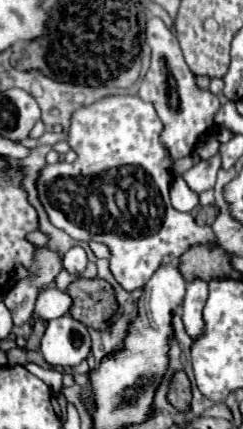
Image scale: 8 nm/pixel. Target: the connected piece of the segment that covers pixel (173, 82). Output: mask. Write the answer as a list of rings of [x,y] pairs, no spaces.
[[[151,17],[147,21],[147,43],[151,47],[151,65],[141,81],[139,97],[155,105],[155,111],[163,123],[161,143],[167,149],[169,159],[177,161],[181,157],[191,155],[201,137],[209,135],[215,129],[215,115],[221,103],[217,95],[213,95],[211,91],[203,91],[195,83],[195,75],[187,67],[175,35],[157,17]]]

